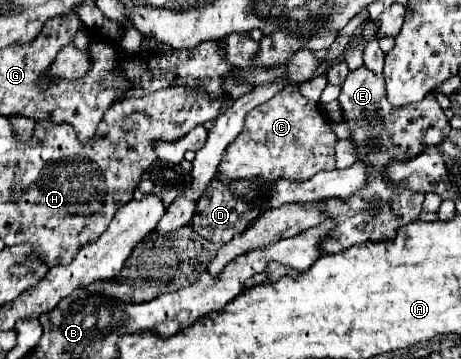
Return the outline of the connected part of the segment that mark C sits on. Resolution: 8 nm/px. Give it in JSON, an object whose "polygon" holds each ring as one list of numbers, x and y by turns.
{"polygon":[[289,84,275,98,247,114,241,134,227,146,217,166,217,178,239,180,263,176,267,182,277,178,305,181,320,171,335,169,337,140,329,130,329,122,319,112,319,104,303,98,297,84]]}

